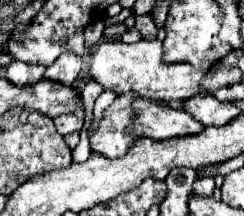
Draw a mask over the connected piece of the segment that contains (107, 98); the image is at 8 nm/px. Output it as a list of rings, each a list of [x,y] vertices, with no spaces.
[[[109,90],[103,91],[96,99],[96,103],[94,103],[94,107],[98,107],[98,109],[94,109],[94,123],[92,123],[92,127],[90,127],[90,133],[94,131],[94,127],[98,125],[98,121],[100,121],[100,117],[102,117],[102,113],[104,113],[104,109],[116,99],[117,95]]]

